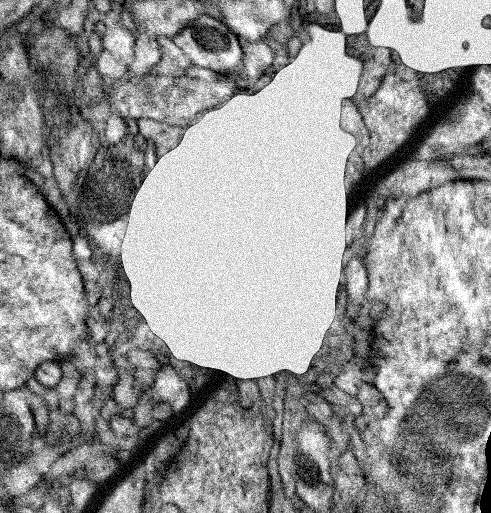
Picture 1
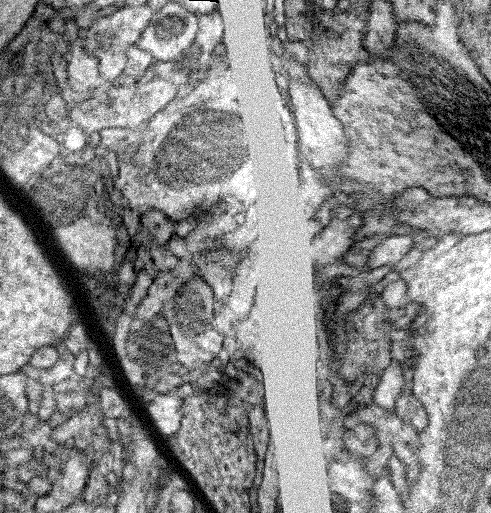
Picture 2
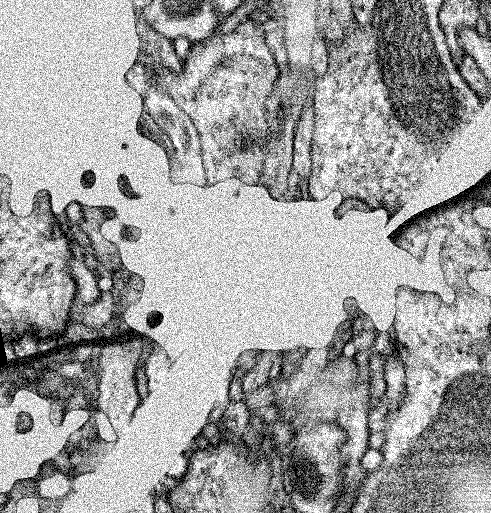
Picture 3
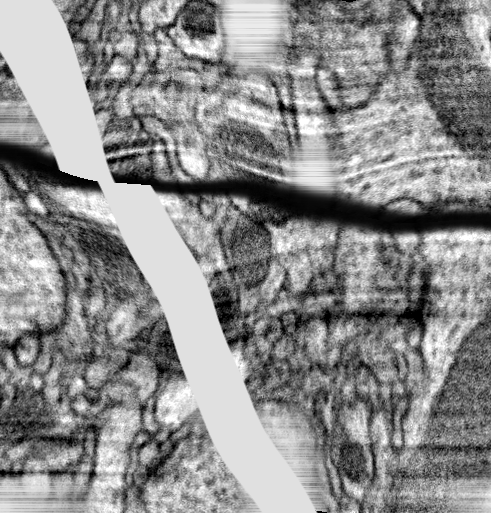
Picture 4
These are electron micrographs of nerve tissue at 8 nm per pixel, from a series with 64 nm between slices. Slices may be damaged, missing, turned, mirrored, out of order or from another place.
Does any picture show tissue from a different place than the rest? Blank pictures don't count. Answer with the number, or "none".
none

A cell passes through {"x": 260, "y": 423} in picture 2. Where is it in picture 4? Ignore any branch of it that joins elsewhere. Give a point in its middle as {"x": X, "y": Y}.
{"x": 317, "y": 336}

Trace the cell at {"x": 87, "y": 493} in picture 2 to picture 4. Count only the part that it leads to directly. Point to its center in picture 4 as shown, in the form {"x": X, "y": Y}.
{"x": 63, "y": 485}

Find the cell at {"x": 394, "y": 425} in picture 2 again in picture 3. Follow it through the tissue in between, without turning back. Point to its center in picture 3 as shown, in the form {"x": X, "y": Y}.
{"x": 347, "y": 372}

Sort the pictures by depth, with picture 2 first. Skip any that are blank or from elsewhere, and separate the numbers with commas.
2, 1, 4, 3

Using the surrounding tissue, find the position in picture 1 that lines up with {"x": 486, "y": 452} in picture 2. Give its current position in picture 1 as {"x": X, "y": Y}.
{"x": 443, "y": 441}

